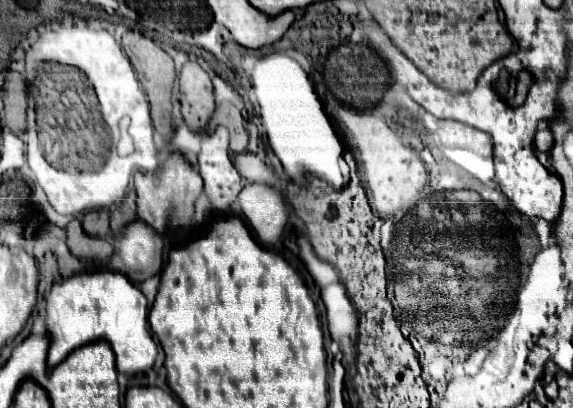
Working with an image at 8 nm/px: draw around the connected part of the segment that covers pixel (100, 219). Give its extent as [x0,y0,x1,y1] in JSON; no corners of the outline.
[81,213,109,237]

